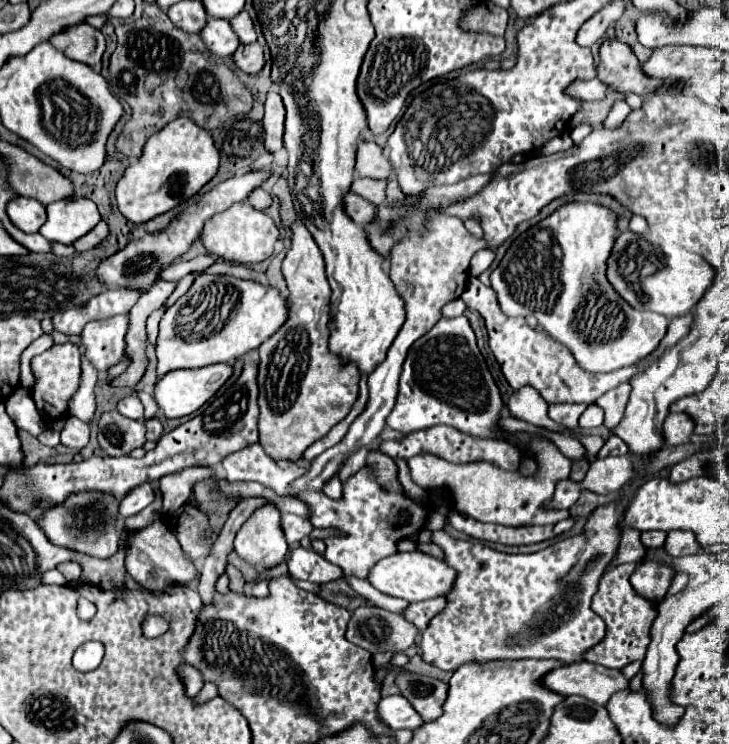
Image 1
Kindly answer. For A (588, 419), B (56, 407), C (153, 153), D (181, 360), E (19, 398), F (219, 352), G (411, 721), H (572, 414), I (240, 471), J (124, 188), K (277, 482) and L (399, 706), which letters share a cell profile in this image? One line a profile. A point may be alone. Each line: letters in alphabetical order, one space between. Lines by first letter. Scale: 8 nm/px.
A
B
C J
D F
E
G L
H
I K

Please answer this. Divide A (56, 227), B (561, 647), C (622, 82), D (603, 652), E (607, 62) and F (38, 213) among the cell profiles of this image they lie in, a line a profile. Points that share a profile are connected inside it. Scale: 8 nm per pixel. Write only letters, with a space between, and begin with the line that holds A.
A
B
C E
D
F

